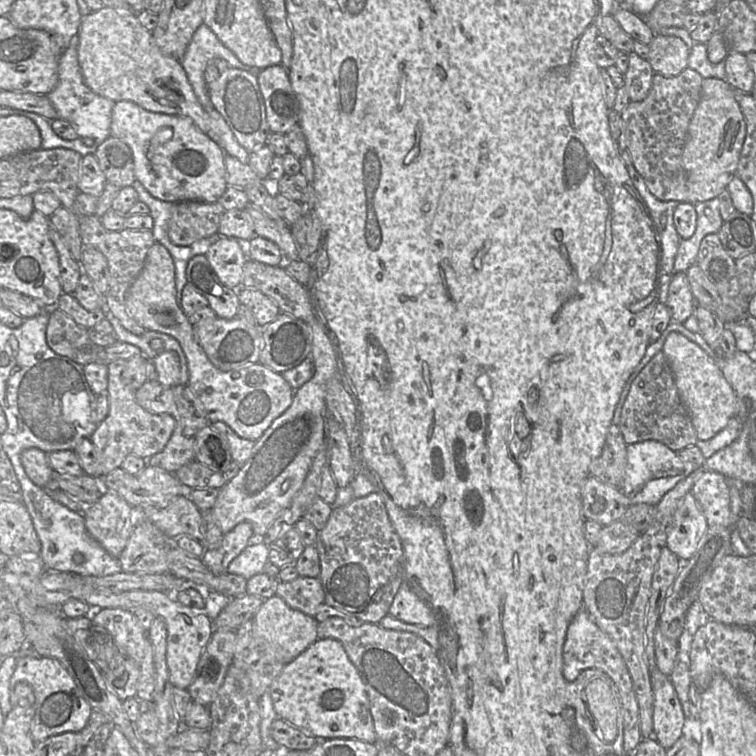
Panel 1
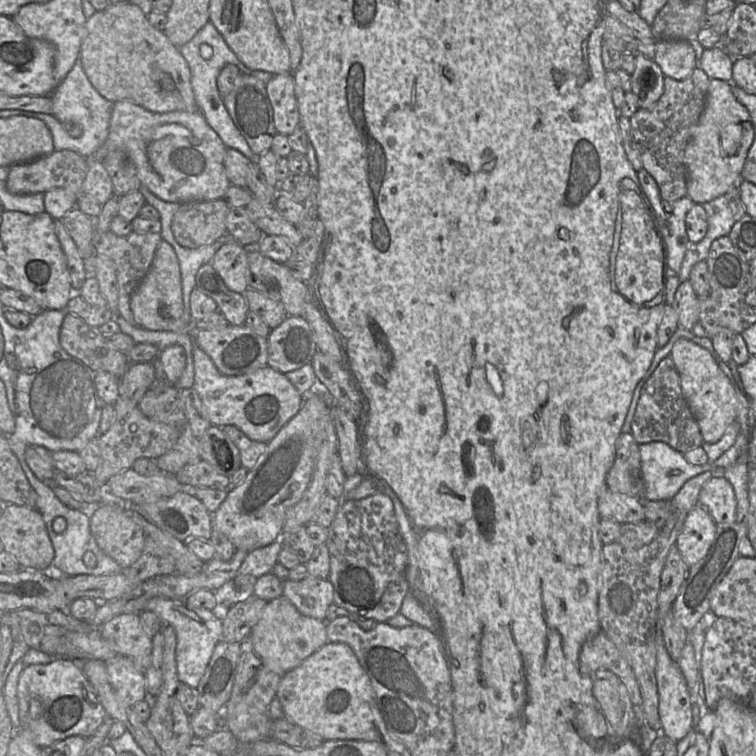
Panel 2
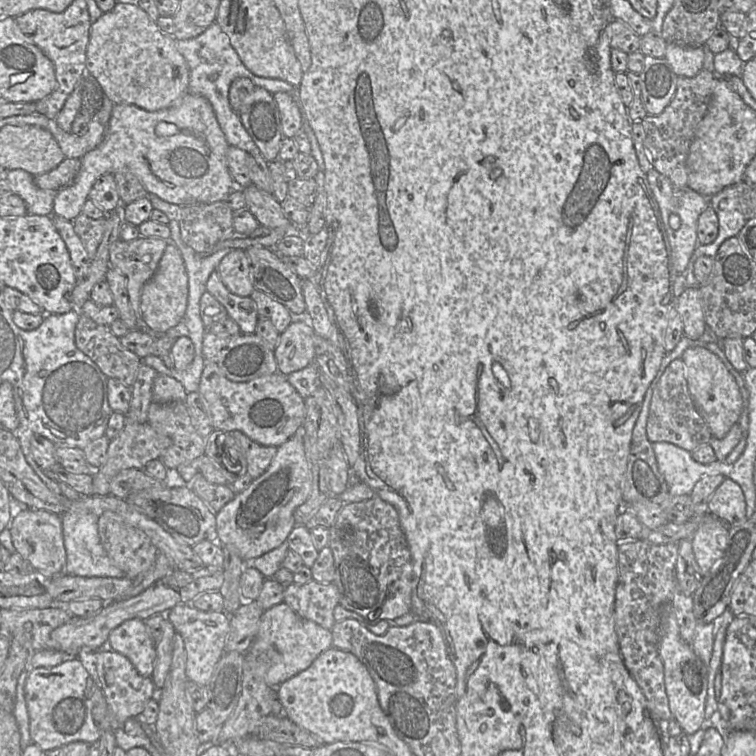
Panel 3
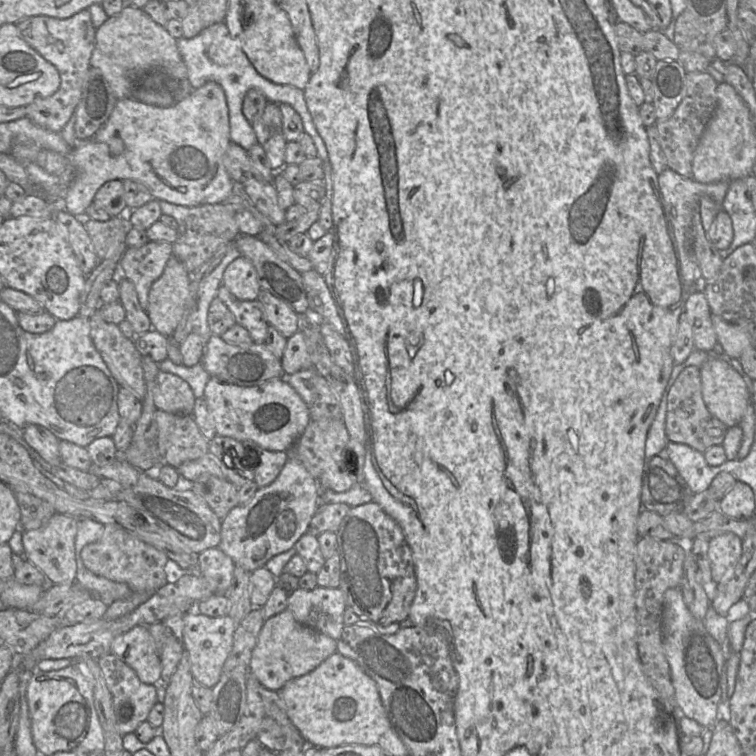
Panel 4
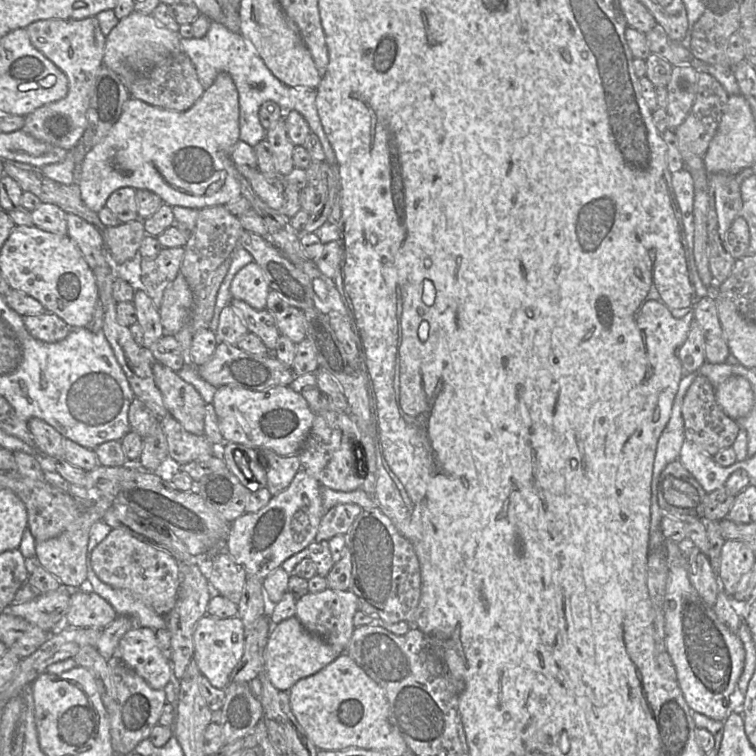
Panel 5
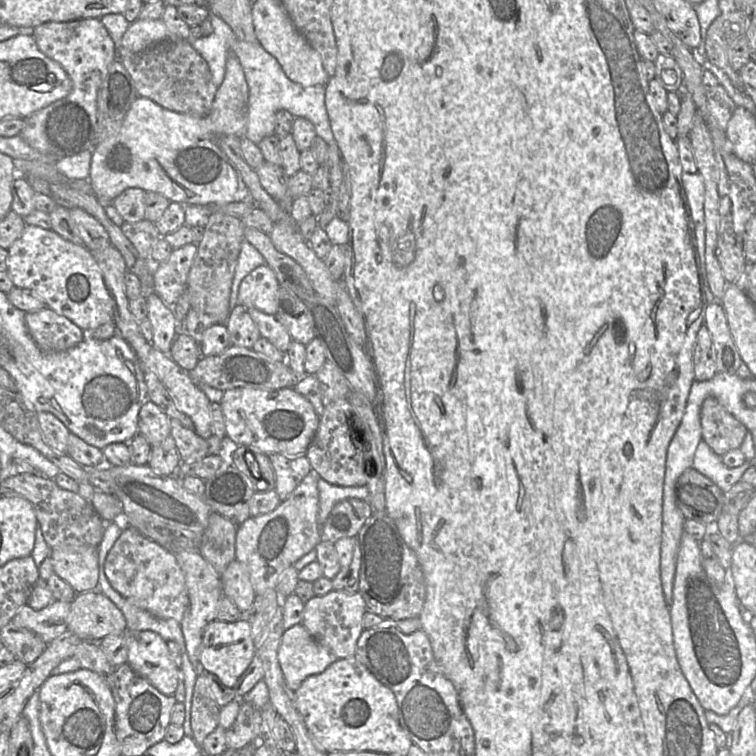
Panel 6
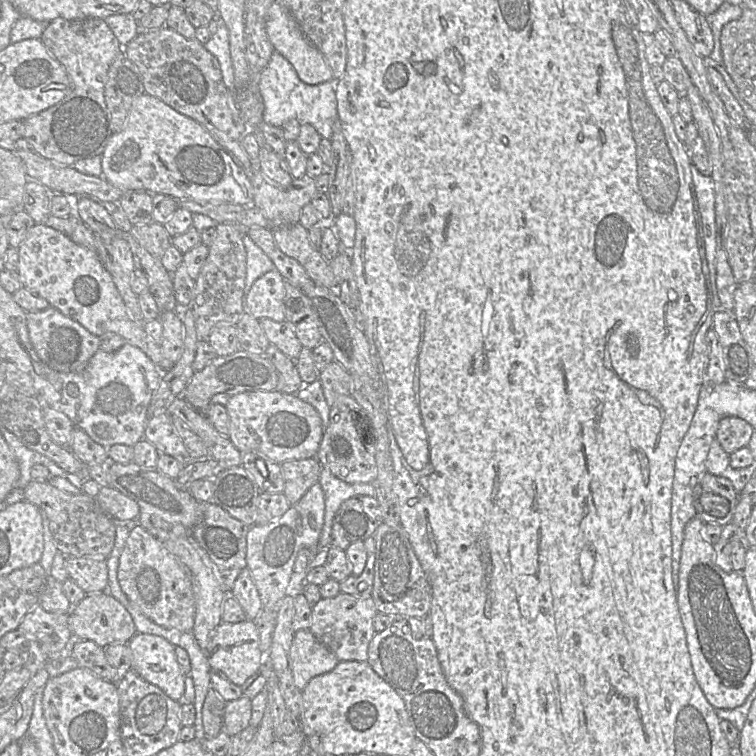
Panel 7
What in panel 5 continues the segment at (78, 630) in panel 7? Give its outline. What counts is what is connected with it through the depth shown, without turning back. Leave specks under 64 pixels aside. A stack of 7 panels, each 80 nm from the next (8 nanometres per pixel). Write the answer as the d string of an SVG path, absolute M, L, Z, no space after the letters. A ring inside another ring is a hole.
M78 589L71 592L65 625L103 630L117 616L114 608L101 596L88 589Z

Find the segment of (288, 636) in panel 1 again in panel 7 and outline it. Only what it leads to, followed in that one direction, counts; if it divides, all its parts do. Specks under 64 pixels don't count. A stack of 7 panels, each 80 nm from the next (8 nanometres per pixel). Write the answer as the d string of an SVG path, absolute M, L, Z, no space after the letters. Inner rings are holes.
M297 630L289 649L290 667L296 687L303 690L316 676L330 672L339 663L337 657L309 630Z

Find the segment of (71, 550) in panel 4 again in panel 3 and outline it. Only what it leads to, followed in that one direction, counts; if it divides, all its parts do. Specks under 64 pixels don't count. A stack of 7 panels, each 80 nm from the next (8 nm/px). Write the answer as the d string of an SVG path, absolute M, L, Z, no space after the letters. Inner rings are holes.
M30 508L16 510L7 529L12 537L15 553L28 561L34 570L49 578L64 574L67 556L60 515Z

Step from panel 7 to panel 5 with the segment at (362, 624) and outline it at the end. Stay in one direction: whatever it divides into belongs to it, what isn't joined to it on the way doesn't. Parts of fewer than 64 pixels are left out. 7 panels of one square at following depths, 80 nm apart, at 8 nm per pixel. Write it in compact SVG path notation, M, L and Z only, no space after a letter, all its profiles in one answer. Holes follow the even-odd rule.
M326 588L298 598L295 617L308 632L321 638L339 653L344 653L355 629L353 618L357 610L357 598L353 592Z

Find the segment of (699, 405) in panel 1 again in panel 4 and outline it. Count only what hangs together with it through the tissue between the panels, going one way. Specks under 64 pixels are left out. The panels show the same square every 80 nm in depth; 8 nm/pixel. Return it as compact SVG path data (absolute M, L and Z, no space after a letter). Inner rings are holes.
M711 354L700 367L700 378L709 412L728 428L739 425L749 404L749 393L725 355Z

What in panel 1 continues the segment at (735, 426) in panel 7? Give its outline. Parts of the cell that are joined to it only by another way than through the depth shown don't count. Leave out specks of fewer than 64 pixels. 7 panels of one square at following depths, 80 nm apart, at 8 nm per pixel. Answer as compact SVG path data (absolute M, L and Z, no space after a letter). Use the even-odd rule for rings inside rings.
M663 352L657 353L633 378L622 404L617 427L627 445L656 440L675 452L696 445L698 437L682 403L674 375Z

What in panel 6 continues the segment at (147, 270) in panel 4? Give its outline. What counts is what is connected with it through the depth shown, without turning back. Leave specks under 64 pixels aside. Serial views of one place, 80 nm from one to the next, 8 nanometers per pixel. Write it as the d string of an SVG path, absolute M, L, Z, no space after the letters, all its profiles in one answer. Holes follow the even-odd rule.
M193 227L194 242L180 248L173 248L170 256L156 264L154 278L154 294L167 306L173 306L180 296L187 291L187 279L194 257L197 243L203 235L204 227Z

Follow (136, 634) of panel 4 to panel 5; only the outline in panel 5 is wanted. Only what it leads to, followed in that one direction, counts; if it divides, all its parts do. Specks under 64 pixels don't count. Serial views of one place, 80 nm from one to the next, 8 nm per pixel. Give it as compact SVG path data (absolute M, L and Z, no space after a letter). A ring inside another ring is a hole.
M134 626L120 640L116 656L154 689L164 690L171 680L171 662L162 654L151 628Z

